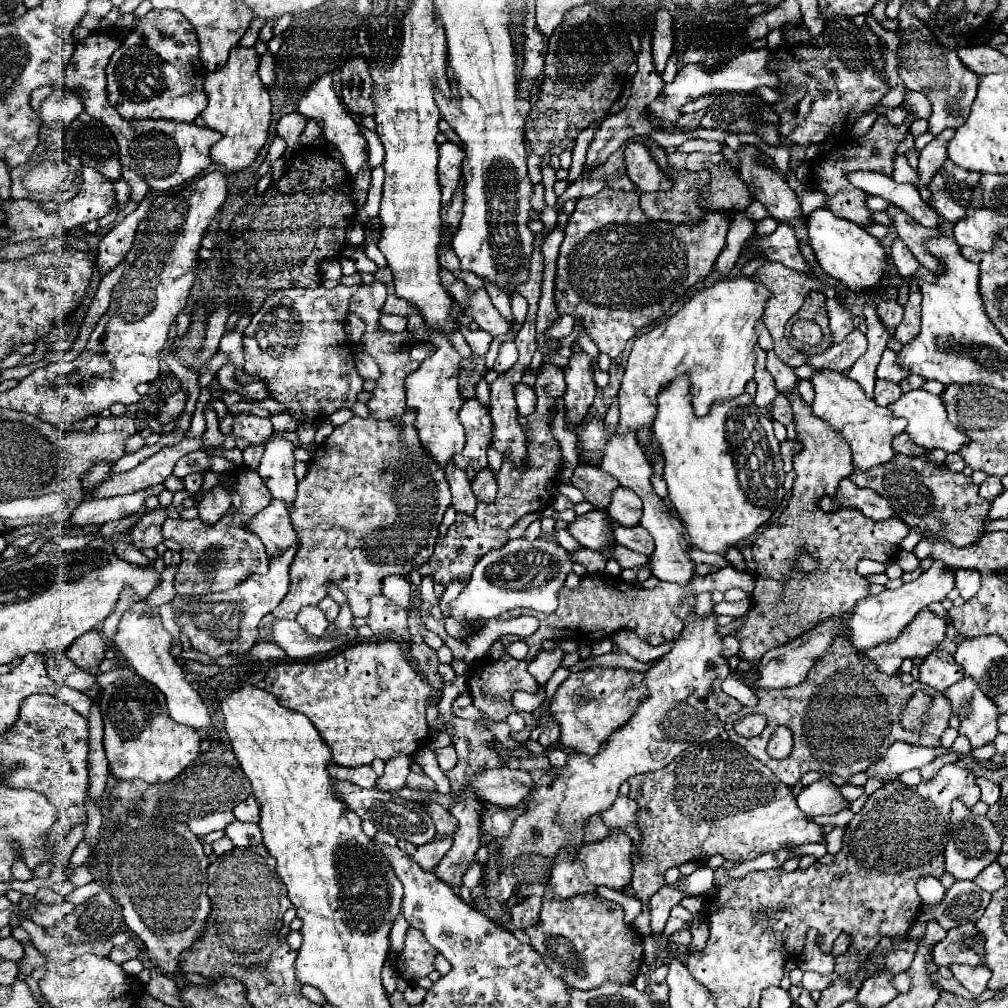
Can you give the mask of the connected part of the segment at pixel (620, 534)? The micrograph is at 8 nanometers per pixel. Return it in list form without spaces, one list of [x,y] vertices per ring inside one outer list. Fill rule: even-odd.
[[[616,525],[614,527],[614,539],[618,545],[622,547],[628,547],[636,553],[642,553],[642,555],[652,555],[654,551],[654,539],[650,537],[650,533],[636,525],[636,527],[622,527],[622,525]]]

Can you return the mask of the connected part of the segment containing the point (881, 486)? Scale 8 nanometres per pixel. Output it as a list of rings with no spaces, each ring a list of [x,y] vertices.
[[[896,453],[892,463],[872,467],[870,471],[854,469],[850,473],[850,481],[882,495],[908,529],[920,529],[924,539],[942,539],[958,549],[978,539],[990,509],[990,503],[978,495],[978,485],[972,483],[970,477],[950,471],[946,465],[932,463],[928,455],[906,457]]]

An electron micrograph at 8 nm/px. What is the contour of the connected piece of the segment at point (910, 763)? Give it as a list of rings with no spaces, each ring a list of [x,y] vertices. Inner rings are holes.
[[[896,741],[892,743],[892,747],[888,747],[886,755],[882,759],[878,759],[878,763],[870,765],[866,775],[868,779],[876,779],[880,783],[892,779],[892,777],[900,777],[904,771],[910,769],[920,769],[926,763],[930,763],[934,757],[946,753],[944,747],[938,749],[928,749],[928,747],[916,747],[904,741]]]

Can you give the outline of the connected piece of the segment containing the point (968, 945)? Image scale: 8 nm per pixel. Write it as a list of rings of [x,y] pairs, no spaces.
[[[964,923],[946,933],[946,937],[934,945],[932,957],[936,965],[980,965],[982,961],[982,939],[974,923]]]

